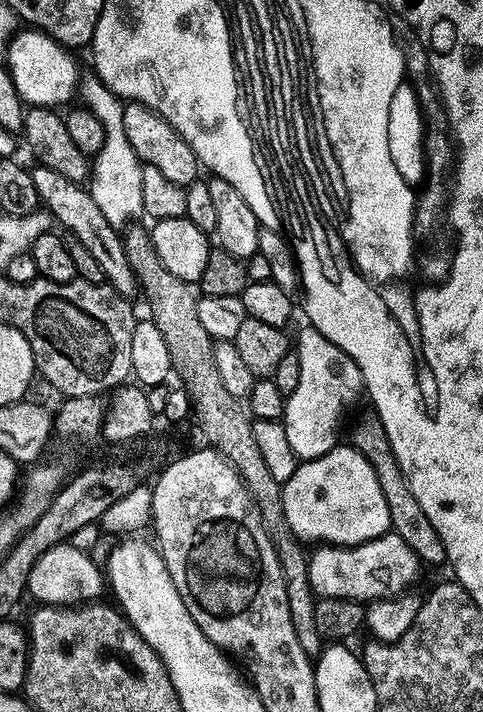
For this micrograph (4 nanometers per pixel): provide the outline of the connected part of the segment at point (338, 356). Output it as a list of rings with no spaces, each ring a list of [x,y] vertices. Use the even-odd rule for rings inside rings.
[[[304,326],[300,337],[295,337],[294,351],[298,354],[298,362],[302,362],[304,376],[298,382],[298,390],[294,390],[286,398],[282,423],[286,430],[286,442],[290,442],[290,450],[294,450],[297,461],[313,460],[337,447],[336,435],[340,432],[340,423],[348,412],[348,407],[364,392],[364,379],[358,366],[330,338],[323,336],[318,329]]]

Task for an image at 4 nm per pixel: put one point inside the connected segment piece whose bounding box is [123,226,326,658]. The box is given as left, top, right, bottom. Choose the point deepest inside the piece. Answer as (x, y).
(225, 422)

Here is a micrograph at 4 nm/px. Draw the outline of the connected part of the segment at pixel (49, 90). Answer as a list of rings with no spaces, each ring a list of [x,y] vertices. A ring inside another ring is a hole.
[[[39,30],[17,31],[6,45],[6,67],[14,86],[25,105],[55,109],[56,104],[67,105],[76,92],[76,60],[71,51],[52,36]]]

